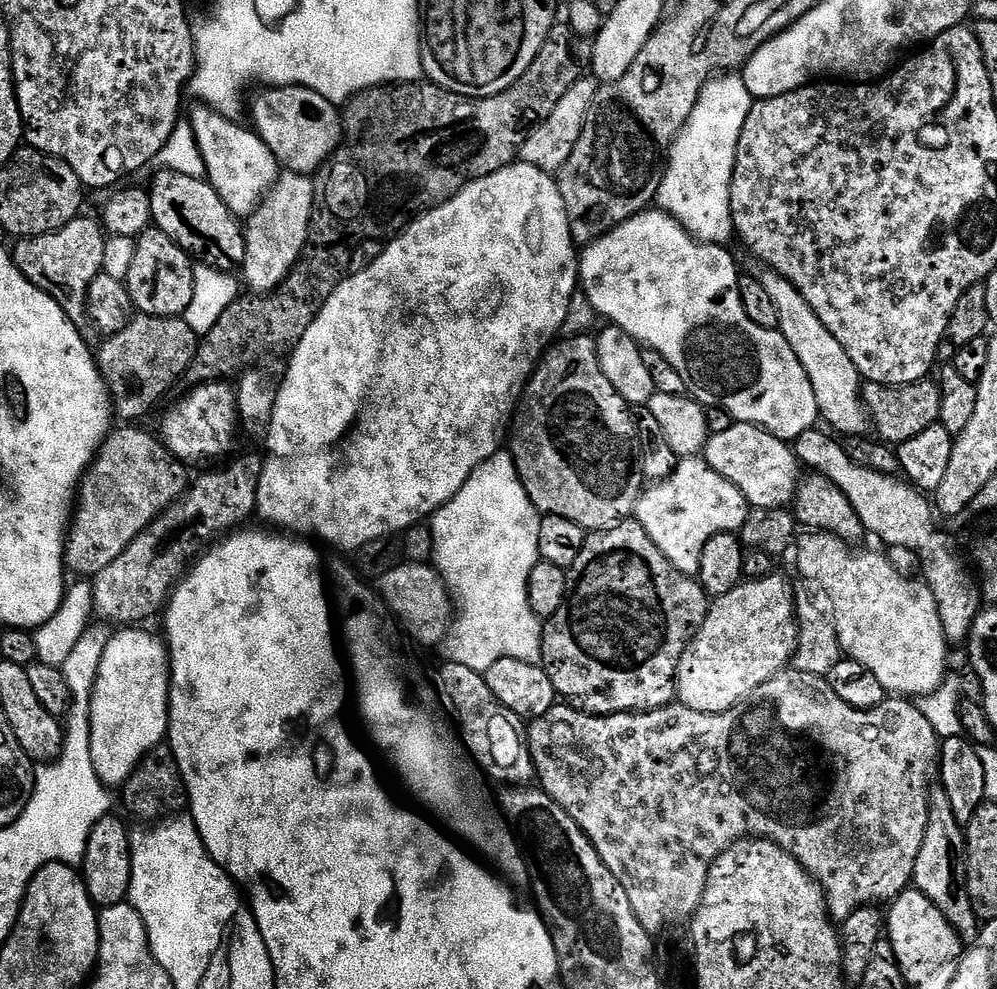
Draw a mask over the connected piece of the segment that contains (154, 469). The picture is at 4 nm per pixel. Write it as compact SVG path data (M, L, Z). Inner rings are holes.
M120 426L117 430L109 431L105 436L103 444L100 445L94 459L88 465L79 485L78 485L78 499L74 504L74 515L70 520L70 527L66 532L66 539L64 541L64 562L69 573L77 572L77 577L80 578L95 578L102 570L106 570L106 566L110 566L110 562L114 562L114 558L118 558L118 554L122 554L122 550L126 550L126 546L130 546L130 542L138 536L154 517L159 512L165 511L181 495L182 487L180 488L180 468L181 465L177 463L171 452L164 447L163 443L155 435L152 436L148 432L143 432L142 429L136 428L140 426Z

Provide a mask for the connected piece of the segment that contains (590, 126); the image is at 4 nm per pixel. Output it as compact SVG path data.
M649 41L644 43L632 65L618 79L597 87L578 146L574 146L574 154L570 154L568 161L560 167L560 193L573 221L589 220L592 224L599 220L619 222L645 211L655 201L664 170L668 167L673 137L652 131L640 112L627 100L630 90L636 90L634 86L640 86L640 90L644 88L640 78L652 78L652 72L662 66L660 62L652 62L652 48L646 46L650 46Z

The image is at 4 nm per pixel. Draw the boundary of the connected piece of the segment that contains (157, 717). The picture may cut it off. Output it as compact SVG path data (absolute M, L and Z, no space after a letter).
M128 626L125 632L109 635L108 645L96 671L96 685L92 687L92 761L96 773L109 786L123 785L140 761L149 752L159 749L168 734L168 650L163 639L143 632L143 627Z

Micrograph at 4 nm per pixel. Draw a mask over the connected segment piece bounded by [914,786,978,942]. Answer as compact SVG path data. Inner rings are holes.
M940 786L933 787L932 790L928 825L922 838L922 850L918 850L914 884L922 894L926 894L926 898L930 898L930 902L934 902L934 906L938 906L938 910L942 910L944 917L960 935L961 941L972 942L968 940L976 936L978 917L973 898L968 892L966 828L954 814L950 798Z

